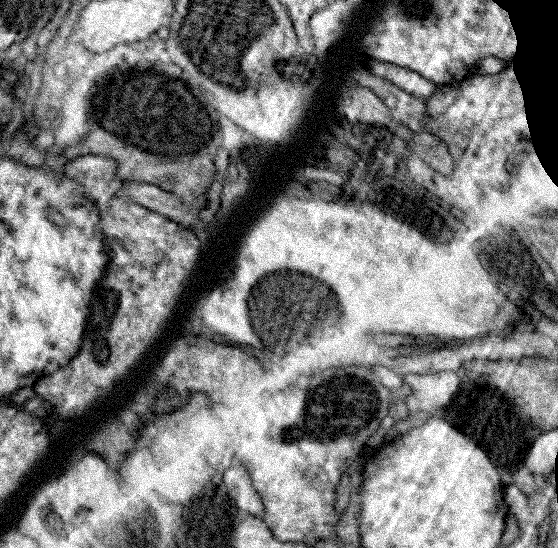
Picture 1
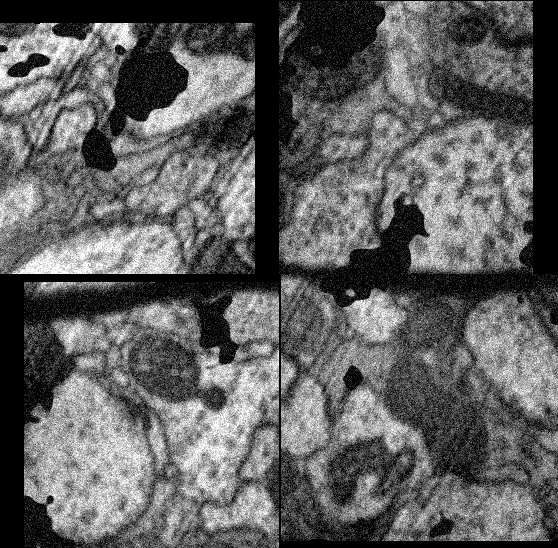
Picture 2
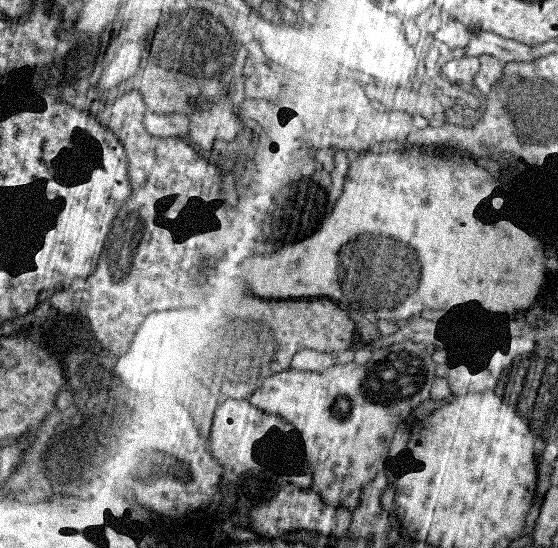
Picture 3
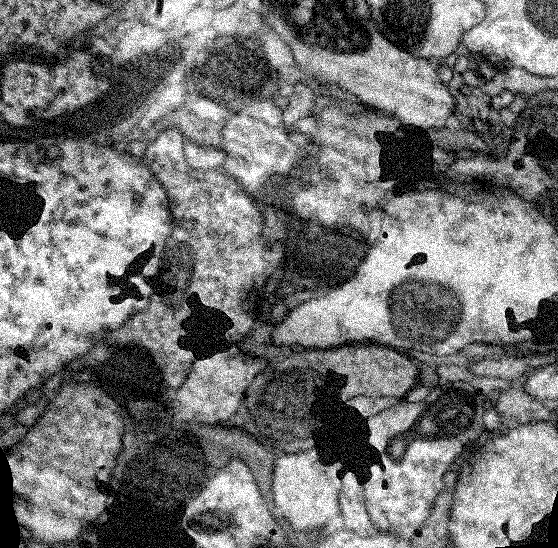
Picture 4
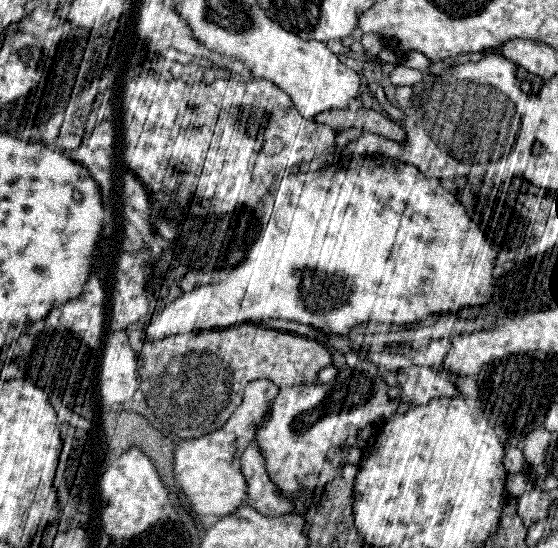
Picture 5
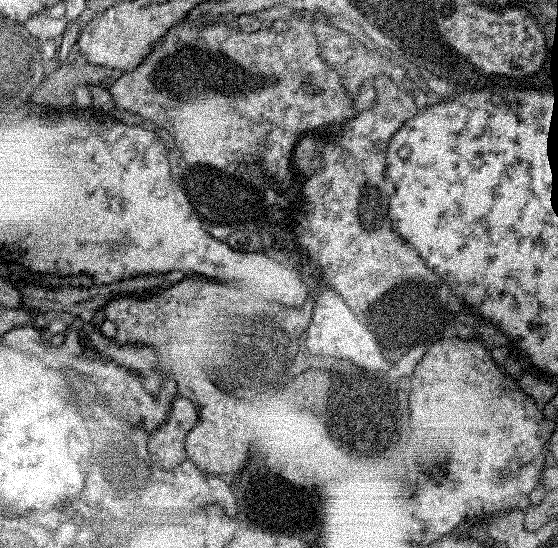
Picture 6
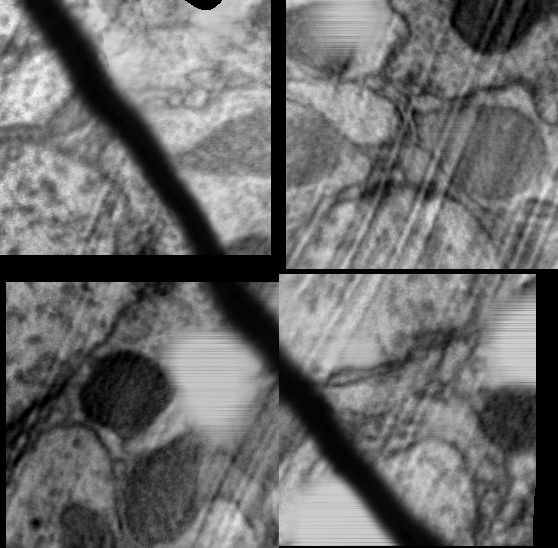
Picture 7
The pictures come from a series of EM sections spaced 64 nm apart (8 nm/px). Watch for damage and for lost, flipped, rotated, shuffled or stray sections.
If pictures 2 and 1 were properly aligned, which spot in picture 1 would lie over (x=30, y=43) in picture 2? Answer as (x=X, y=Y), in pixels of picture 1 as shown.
(x=401, y=32)

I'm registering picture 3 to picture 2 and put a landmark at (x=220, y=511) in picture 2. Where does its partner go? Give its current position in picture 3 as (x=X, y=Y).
(x=330, y=517)

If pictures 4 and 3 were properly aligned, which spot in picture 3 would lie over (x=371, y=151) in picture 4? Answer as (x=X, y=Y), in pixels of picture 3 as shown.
(x=335, y=107)

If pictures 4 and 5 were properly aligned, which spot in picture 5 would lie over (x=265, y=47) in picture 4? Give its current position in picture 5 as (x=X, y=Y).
(x=154, y=30)

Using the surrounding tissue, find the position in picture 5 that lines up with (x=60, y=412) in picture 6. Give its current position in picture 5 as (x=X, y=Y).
(x=383, y=461)

